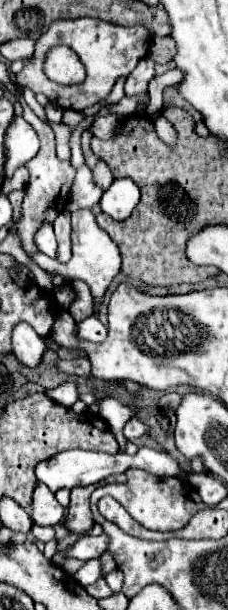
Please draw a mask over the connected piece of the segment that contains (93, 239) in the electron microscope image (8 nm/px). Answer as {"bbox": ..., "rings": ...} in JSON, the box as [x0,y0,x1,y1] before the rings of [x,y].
{"bbox":[30,209,122,309],"rings":[[[78,209],[78,211],[72,213],[72,259],[68,263],[58,263],[56,259],[46,257],[44,253],[30,255],[30,259],[38,267],[42,267],[42,269],[46,269],[50,273],[58,273],[58,275],[62,275],[68,281],[72,281],[72,279],[86,281],[90,291],[92,291],[96,309],[100,307],[100,303],[104,299],[104,293],[108,291],[112,279],[120,273],[120,265],[122,265],[122,259],[120,259],[116,243],[98,227],[92,209]]]}

